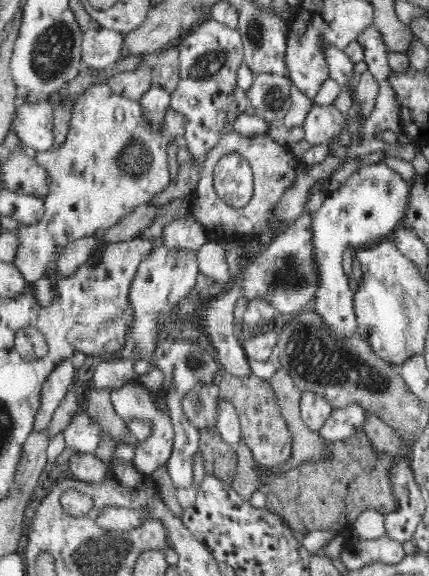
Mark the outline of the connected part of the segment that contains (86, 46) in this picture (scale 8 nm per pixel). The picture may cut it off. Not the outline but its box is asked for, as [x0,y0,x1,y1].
[81,27,123,71]

